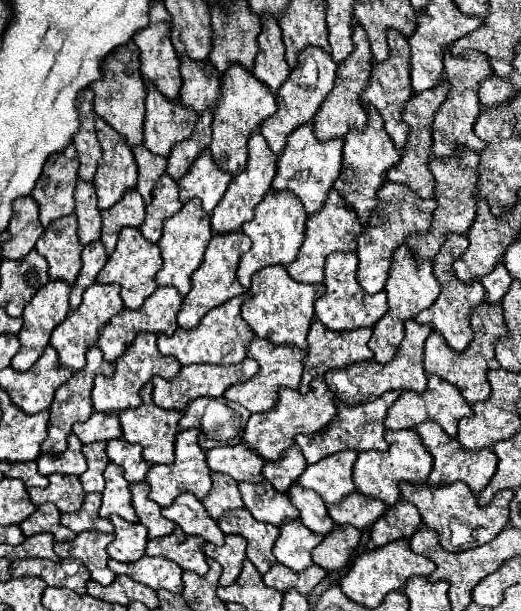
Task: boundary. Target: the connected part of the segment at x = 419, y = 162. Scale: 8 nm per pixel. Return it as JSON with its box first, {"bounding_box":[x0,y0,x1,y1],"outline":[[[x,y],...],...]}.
{"bounding_box":[387,81,449,199],"outline":[[[441,81],[435,89],[423,91],[423,93],[413,95],[409,99],[409,103],[403,109],[405,123],[409,123],[409,127],[411,127],[409,141],[407,141],[405,149],[401,151],[399,165],[389,169],[389,173],[387,173],[387,181],[401,183],[401,185],[409,187],[411,191],[415,191],[423,199],[433,199],[433,193],[435,193],[435,179],[433,179],[433,173],[429,171],[429,157],[431,157],[431,145],[433,145],[433,139],[431,139],[433,137],[433,129],[431,129],[431,125],[433,125],[437,109],[443,105],[447,95],[449,95],[449,83]]]}

